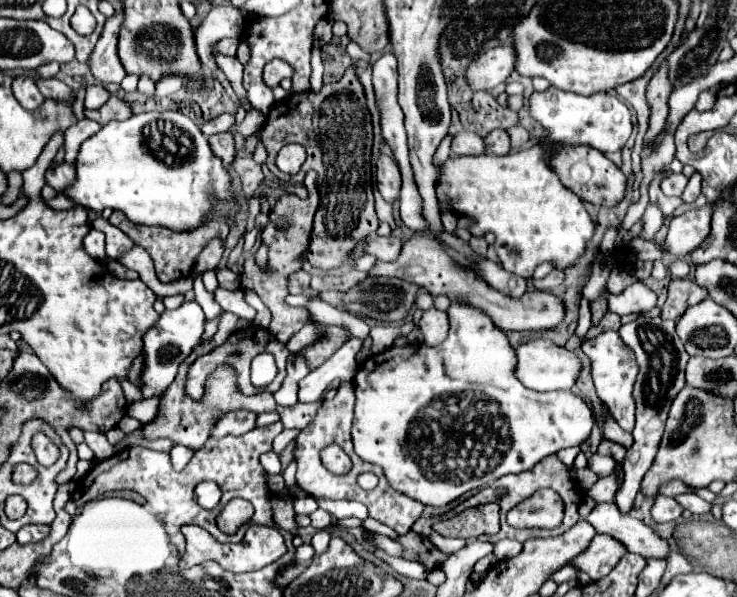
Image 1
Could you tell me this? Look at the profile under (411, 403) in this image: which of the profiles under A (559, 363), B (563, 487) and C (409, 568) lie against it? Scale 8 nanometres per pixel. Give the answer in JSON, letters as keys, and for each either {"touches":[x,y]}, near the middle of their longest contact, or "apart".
{"A":{"touches":[531,389]},"B":{"touches":[539,461]},"C":"apart"}

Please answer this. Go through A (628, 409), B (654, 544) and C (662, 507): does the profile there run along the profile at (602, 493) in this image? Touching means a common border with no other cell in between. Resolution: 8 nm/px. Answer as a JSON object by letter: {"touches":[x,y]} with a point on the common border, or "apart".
{"A":"apart","B":{"touches":[605,502]},"C":"apart"}

